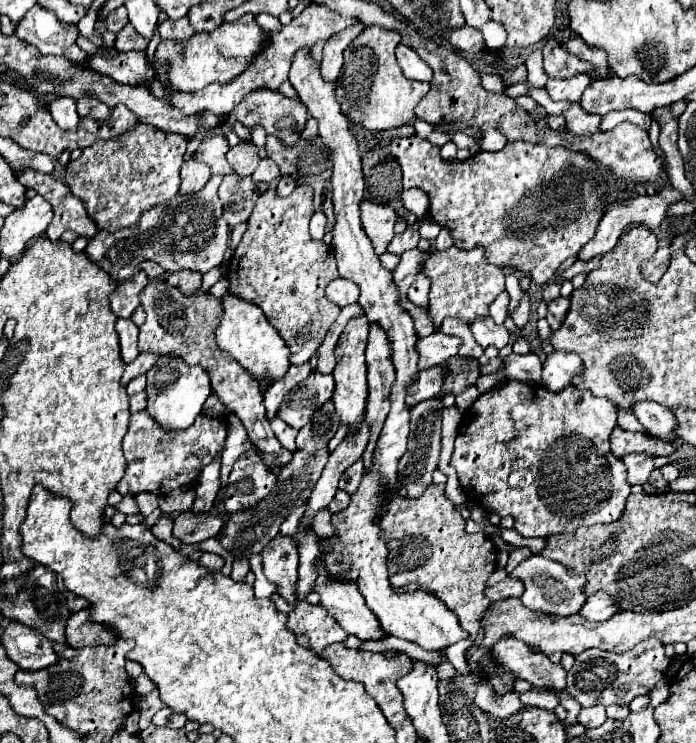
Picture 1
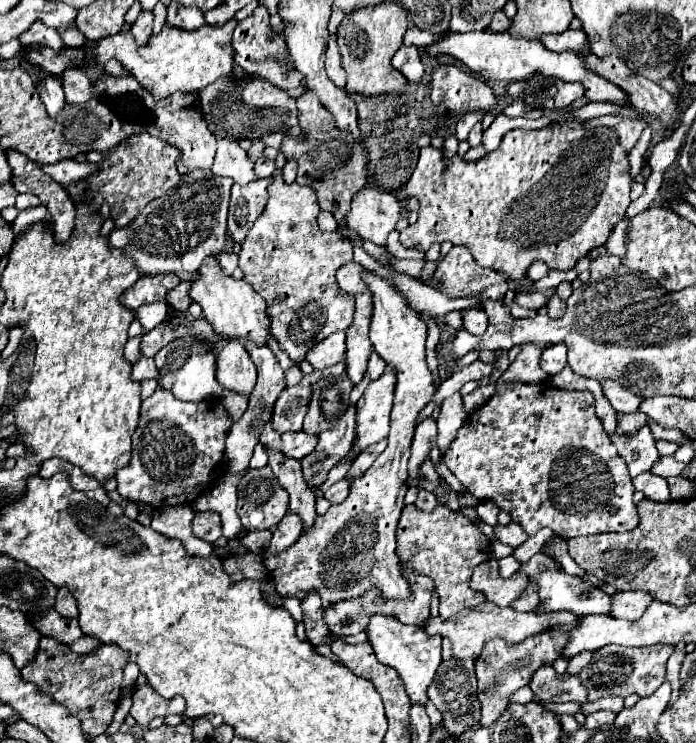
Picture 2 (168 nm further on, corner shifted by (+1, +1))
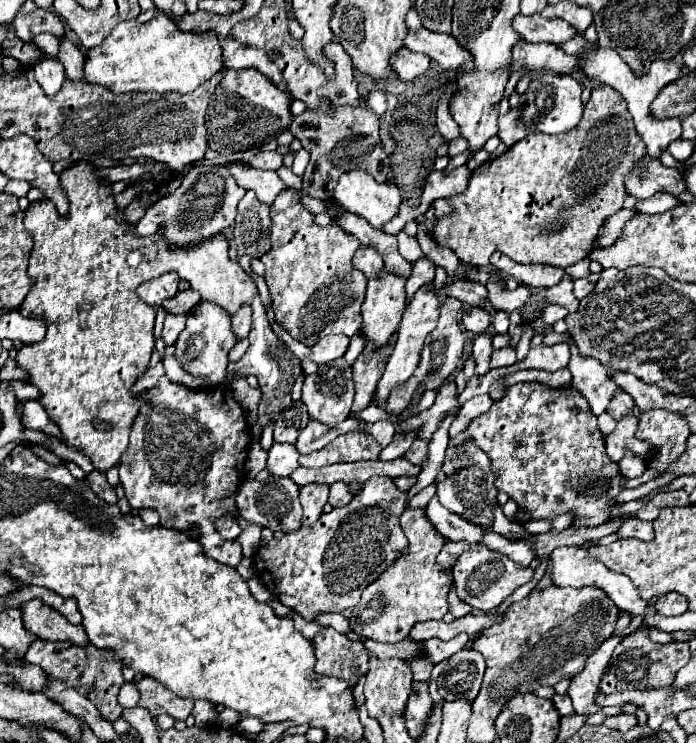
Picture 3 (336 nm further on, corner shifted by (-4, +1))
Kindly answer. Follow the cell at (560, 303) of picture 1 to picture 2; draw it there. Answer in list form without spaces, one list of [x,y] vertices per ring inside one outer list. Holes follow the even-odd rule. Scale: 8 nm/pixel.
[[[525,291],[515,295],[515,303],[521,307],[527,307],[527,309],[535,309],[535,311],[547,305],[547,301],[541,293],[525,293]]]

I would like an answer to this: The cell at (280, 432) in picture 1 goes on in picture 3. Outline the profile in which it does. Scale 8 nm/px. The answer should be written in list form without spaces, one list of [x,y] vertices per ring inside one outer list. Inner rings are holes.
[[[346,419],[342,425],[330,429],[318,421],[310,421],[306,425],[306,429],[302,429],[298,441],[296,441],[296,449],[300,455],[306,455],[306,453],[312,453],[316,449],[322,449],[326,447],[334,437],[338,437],[340,433],[346,433],[346,431],[356,431],[356,429],[364,429],[364,423],[358,421],[356,425],[356,419]]]

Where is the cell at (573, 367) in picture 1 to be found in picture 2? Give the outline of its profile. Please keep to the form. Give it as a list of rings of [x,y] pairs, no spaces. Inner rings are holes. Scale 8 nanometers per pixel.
[[[563,343],[553,345],[553,347],[545,347],[543,355],[541,355],[541,369],[547,375],[557,375],[563,371],[563,367],[567,365],[567,349]]]

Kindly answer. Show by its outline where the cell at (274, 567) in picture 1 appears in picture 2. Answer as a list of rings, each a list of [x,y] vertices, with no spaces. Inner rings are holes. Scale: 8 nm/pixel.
[[[289,511],[283,517],[283,521],[277,525],[277,531],[273,533],[269,551],[277,553],[277,551],[283,551],[283,549],[291,547],[297,541],[297,537],[301,535],[301,531],[303,531],[303,519],[297,517],[297,513]]]

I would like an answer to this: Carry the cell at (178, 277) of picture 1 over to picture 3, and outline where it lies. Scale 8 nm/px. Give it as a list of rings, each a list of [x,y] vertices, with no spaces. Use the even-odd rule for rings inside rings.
[[[184,289],[184,291],[178,291],[172,299],[166,299],[162,303],[162,307],[168,313],[184,313],[184,315],[188,315],[198,303],[200,303],[200,295],[196,291],[192,291],[192,289]]]

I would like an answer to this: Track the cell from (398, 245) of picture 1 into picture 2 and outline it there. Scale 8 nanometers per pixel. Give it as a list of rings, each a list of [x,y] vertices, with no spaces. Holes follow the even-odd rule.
[[[579,119],[563,125],[553,123],[539,131],[513,129],[503,137],[499,149],[487,153],[483,159],[471,163],[457,155],[449,161],[449,167],[445,165],[441,149],[421,149],[417,167],[407,183],[407,195],[421,201],[419,219],[415,225],[409,225],[405,217],[397,221],[395,229],[401,231],[401,243],[407,249],[421,251],[443,241],[465,245],[481,267],[509,275],[513,281],[523,281],[533,261],[545,261],[549,269],[573,269],[581,257],[607,241],[631,203],[631,163],[619,145],[617,133],[609,127],[589,129]]]

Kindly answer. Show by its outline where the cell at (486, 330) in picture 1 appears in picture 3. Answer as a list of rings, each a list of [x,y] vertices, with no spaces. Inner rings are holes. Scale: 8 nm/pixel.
[[[474,307],[474,309],[466,309],[464,311],[464,317],[462,317],[466,329],[474,335],[482,335],[482,333],[488,333],[490,331],[490,315],[486,309],[482,307]]]

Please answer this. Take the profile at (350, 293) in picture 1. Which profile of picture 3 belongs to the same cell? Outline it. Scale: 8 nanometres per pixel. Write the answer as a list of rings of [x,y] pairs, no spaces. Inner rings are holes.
[[[360,245],[360,249],[354,253],[352,265],[358,267],[366,275],[366,279],[374,277],[374,273],[380,273],[384,269],[382,257],[368,245]]]

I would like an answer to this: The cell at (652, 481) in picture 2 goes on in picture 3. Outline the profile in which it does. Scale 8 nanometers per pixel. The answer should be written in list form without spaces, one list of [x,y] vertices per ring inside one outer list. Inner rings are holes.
[[[628,453],[622,461],[620,461],[620,471],[626,475],[626,477],[640,477],[644,473],[644,461],[632,453]]]

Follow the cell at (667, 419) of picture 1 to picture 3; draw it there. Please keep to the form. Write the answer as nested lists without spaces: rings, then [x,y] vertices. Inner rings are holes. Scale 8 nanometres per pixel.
[[[550,331],[544,335],[544,345],[554,345],[554,343],[562,343],[562,341],[568,341],[570,349],[572,349],[572,357],[568,363],[568,369],[572,373],[572,387],[586,395],[594,415],[604,413],[610,399],[618,391],[616,381],[606,373],[606,367],[600,361],[582,357],[578,353],[574,341],[568,337],[568,333],[558,335],[558,333]]]

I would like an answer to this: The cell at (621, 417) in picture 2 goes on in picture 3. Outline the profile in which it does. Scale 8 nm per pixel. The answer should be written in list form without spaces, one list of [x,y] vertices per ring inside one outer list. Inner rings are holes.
[[[618,391],[616,395],[614,395],[614,399],[610,401],[610,405],[608,405],[608,411],[610,411],[610,415],[616,419],[616,421],[620,421],[628,411],[632,411],[634,409],[634,399],[628,395],[628,393],[622,393],[622,391]]]

